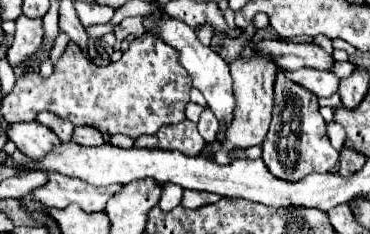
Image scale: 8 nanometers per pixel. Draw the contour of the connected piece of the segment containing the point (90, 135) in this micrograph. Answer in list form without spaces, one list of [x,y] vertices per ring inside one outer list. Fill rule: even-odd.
[[[79,126],[73,132],[73,142],[79,146],[101,146],[105,140],[99,130],[93,130],[93,126]]]

